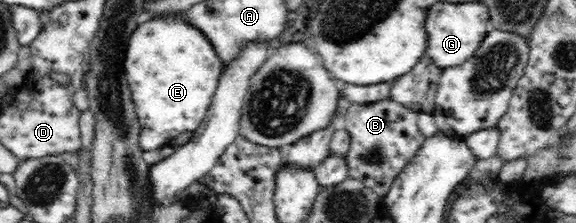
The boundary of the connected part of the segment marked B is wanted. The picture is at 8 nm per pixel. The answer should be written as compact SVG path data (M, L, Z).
M387 99L374 102L374 104L351 104L343 116L350 143L348 152L344 156L348 165L348 177L362 182L364 186L372 189L376 194L385 197L392 183L407 169L407 164L416 156L418 149L427 139L419 129L419 113Z

